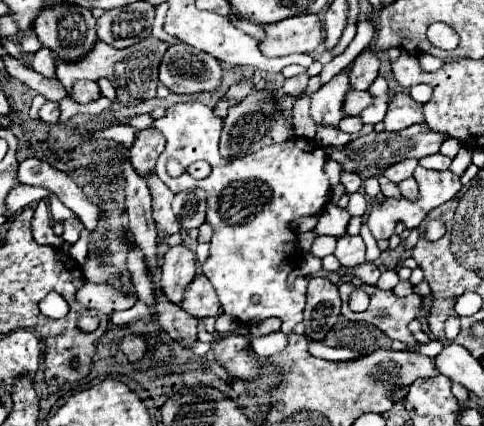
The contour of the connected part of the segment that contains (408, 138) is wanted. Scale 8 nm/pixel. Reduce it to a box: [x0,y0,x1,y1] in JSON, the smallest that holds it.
[328,124,444,178]

